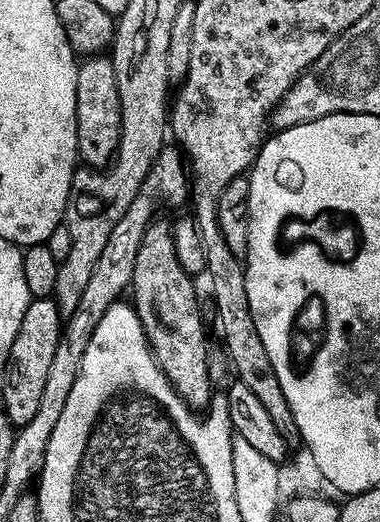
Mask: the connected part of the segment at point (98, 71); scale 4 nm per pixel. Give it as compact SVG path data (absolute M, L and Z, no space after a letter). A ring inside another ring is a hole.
M90 55L78 61L76 75L76 139L78 156L86 167L105 167L110 164L120 143L120 91L116 87L116 71L109 56Z

